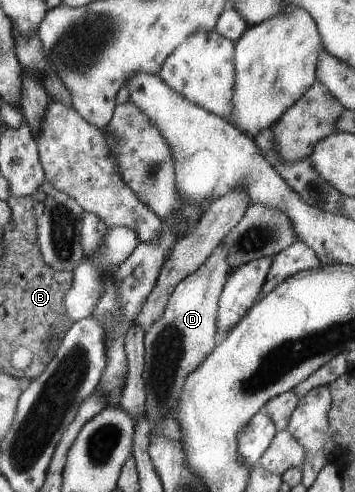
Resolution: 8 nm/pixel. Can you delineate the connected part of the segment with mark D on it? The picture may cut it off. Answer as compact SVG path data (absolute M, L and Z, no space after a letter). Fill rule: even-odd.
M222 242L197 271L179 282L161 319L144 335L144 410L151 432L155 432L164 419L173 418L186 377L206 360L217 345L215 333L218 301L231 270L228 251Z

